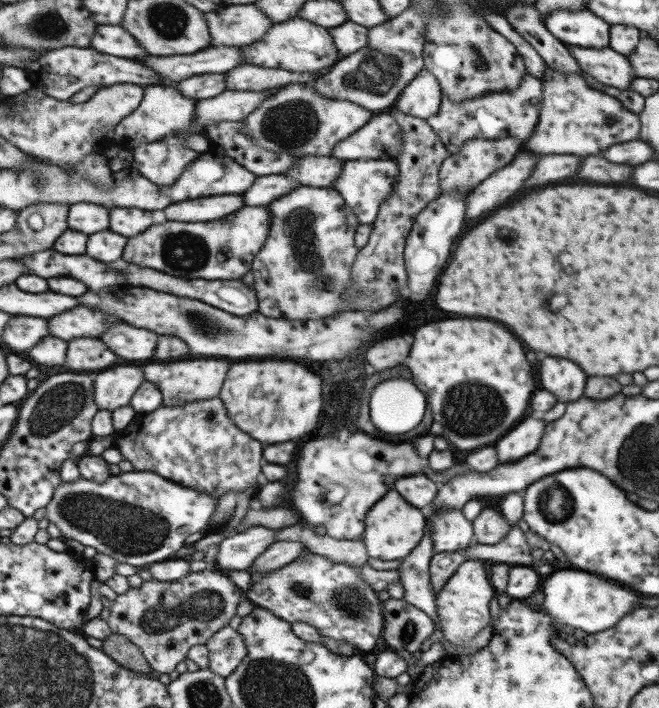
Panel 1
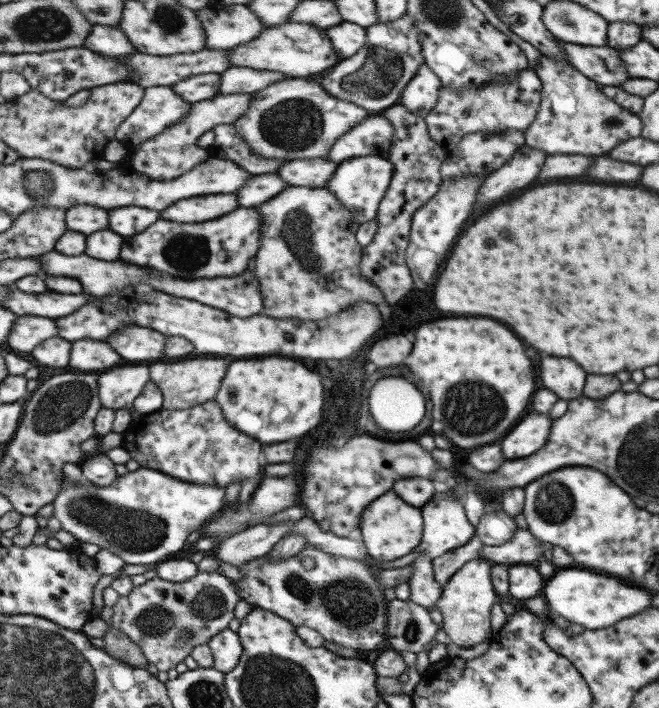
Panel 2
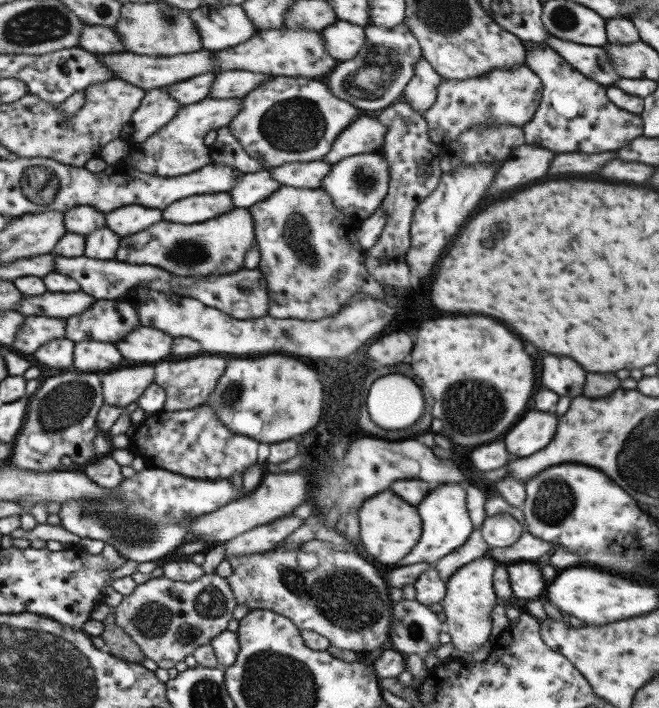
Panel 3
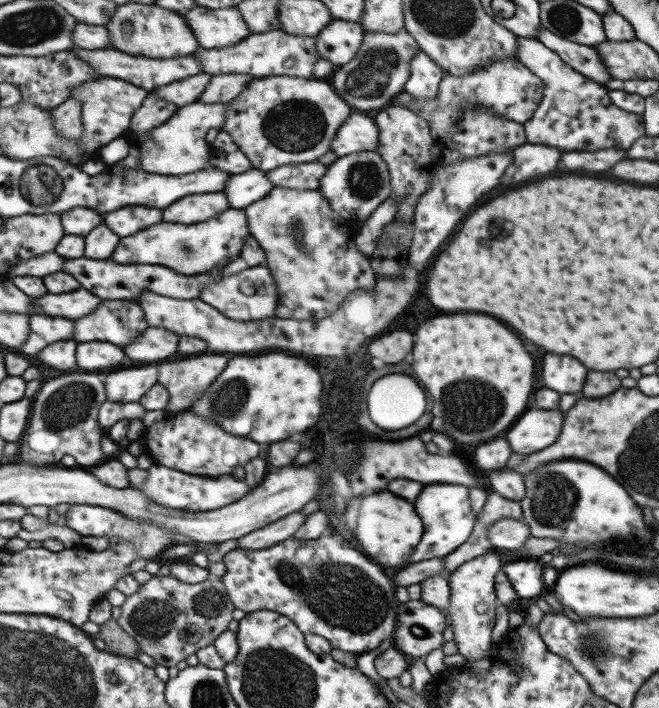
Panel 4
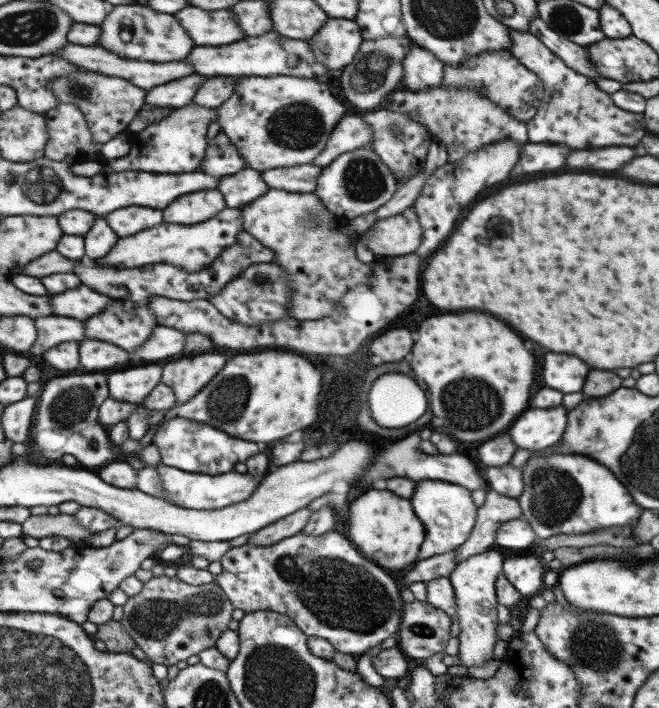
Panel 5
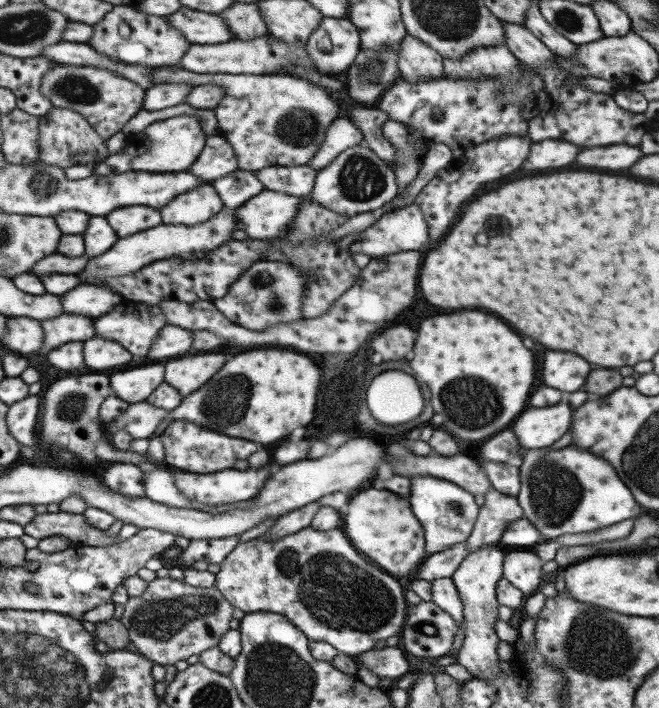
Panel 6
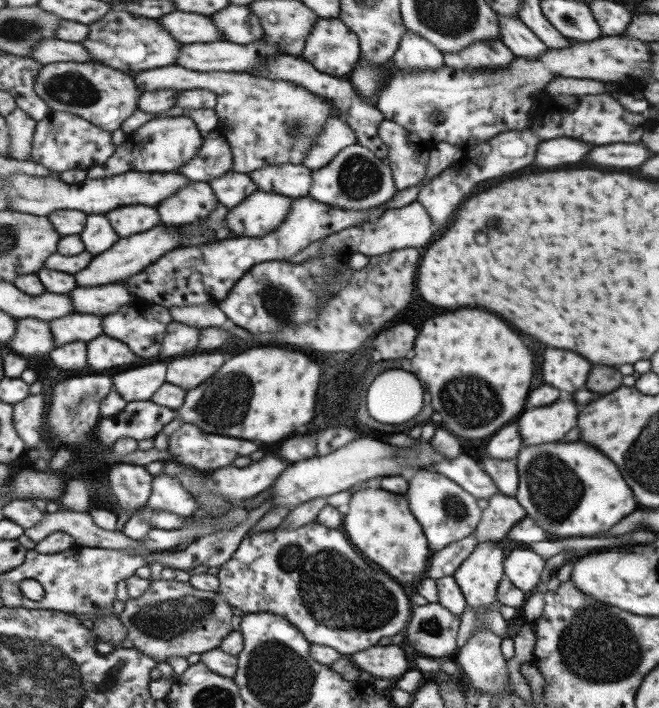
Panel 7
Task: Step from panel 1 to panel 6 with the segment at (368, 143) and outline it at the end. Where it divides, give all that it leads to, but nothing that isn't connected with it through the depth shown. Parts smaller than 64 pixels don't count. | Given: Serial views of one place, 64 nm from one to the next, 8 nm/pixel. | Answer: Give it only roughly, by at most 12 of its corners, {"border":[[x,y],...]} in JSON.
{"border":[[349,118],[331,121],[306,164],[318,171],[342,150],[363,144]]}

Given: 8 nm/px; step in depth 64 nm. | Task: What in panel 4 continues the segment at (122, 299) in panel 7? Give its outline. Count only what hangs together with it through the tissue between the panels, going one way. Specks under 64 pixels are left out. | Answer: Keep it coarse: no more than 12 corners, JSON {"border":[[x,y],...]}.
{"border":[[79,288],[45,294],[31,310],[75,320],[93,312],[101,300]]}

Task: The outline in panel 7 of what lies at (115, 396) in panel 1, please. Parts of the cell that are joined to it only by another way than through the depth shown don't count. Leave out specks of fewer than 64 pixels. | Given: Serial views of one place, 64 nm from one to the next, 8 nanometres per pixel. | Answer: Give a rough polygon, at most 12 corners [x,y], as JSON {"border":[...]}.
{"border":[[159,362],[115,374],[124,401],[149,400],[165,382]]}

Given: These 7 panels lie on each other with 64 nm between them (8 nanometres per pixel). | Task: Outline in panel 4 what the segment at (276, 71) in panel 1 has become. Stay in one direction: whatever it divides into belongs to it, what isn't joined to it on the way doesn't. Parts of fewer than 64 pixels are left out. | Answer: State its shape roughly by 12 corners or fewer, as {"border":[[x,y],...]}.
{"border":[[221,74],[207,81],[197,102],[229,103],[253,78]]}

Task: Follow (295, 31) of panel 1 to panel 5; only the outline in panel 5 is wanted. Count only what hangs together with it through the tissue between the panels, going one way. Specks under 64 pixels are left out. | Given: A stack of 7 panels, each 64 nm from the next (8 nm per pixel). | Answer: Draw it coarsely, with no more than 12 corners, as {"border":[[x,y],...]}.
{"border":[[269,31],[227,46],[195,45],[201,76],[293,75],[327,70],[308,42]]}

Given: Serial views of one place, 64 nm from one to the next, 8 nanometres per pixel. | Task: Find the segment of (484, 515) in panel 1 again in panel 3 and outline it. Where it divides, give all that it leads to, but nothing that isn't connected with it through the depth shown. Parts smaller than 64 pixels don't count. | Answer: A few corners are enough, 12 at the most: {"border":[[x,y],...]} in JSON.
{"border":[[511,515],[485,517],[480,536],[489,548],[511,546],[525,531]]}

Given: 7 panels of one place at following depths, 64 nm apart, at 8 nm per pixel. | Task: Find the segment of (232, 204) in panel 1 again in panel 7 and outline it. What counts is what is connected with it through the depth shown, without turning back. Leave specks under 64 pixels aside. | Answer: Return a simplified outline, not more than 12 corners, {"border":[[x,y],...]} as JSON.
{"border":[[189,182],[159,202],[165,224],[205,218],[217,200],[205,182]]}

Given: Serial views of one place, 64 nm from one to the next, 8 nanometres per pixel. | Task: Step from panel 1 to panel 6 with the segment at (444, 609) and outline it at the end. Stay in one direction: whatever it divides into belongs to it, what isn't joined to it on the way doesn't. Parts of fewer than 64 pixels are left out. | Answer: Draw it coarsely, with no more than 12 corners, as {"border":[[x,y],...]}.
{"border":[[483,546],[450,576],[465,623],[453,658],[472,678],[501,672],[493,623],[503,552]]}

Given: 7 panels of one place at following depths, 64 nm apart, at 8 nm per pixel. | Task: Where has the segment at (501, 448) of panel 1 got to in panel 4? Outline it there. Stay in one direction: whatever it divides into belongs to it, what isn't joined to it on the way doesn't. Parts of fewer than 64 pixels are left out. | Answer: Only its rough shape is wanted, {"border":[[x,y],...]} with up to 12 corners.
{"border":[[529,410],[507,430],[513,452],[553,444],[559,410]]}

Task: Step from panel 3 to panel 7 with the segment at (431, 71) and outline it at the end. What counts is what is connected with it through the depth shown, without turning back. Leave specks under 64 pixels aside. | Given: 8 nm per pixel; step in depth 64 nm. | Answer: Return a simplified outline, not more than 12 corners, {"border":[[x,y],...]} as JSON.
{"border":[[405,31],[392,55],[404,71],[436,69],[442,53]]}

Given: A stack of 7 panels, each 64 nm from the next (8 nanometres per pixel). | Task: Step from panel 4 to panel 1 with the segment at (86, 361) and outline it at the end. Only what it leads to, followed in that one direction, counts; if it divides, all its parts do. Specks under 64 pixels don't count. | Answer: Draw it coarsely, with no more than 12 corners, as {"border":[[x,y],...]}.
{"border":[[75,338],[65,352],[71,370],[103,370],[121,360],[95,338]]}

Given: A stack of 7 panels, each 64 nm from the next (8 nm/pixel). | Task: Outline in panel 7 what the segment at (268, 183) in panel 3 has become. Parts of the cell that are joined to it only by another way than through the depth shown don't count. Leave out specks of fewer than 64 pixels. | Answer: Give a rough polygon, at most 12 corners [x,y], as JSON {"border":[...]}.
{"border":[[225,172],[209,182],[217,200],[233,208],[255,184],[245,173]]}

